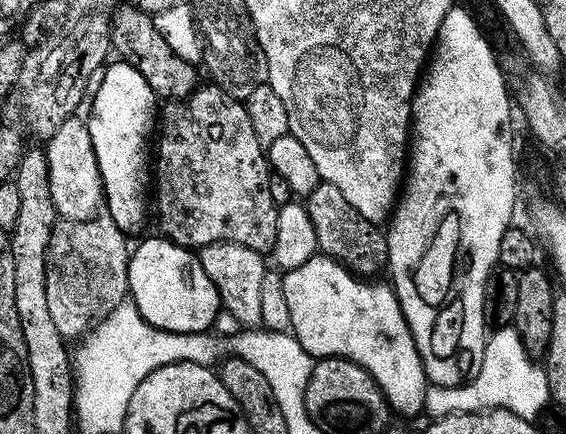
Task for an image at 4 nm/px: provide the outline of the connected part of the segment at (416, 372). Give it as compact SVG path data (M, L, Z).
M313 256L306 260L301 267L296 267L293 270L287 271L283 275L284 291L286 292L286 305L290 308L290 320L292 321L291 333L296 335L297 340L302 344L302 348L306 348L306 352L312 355L313 359L319 360L322 358L348 358L352 362L358 363L363 370L371 376L378 384L378 388L384 393L384 398L388 401L389 407L393 411L396 410L400 414L405 414L406 417L412 418L415 414L418 416L424 414L424 401L426 400L426 392L430 385L424 365L420 359L418 348L412 339L410 328L404 319L404 313L400 307L400 302L396 298L395 289L391 285L376 282L380 280L365 280L363 277L357 276L352 271L346 269L341 262L336 262L333 258L327 256Z

